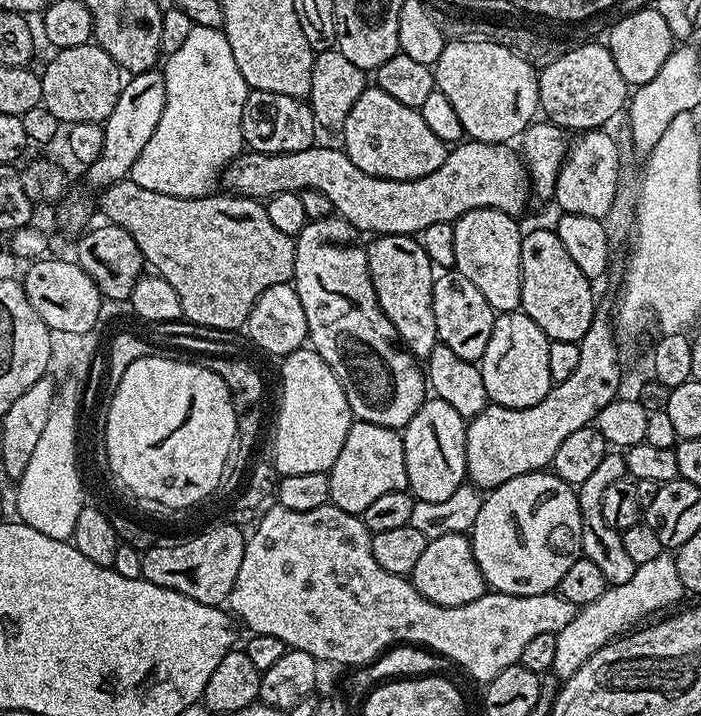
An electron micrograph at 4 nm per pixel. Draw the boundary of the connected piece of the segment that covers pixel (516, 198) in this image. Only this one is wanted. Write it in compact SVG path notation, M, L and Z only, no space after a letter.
M465 139L463 142L457 143L455 147L449 151L447 158L442 162L442 166L438 166L438 170L434 170L434 174L426 174L422 178L414 178L413 180L391 180L390 178L378 178L374 174L366 174L366 170L358 170L358 166L354 166L354 162L350 162L350 158L348 155L343 152L339 147L336 148L320 148L321 146L313 146L311 148L307 148L306 150L298 150L297 152L274 152L274 153L267 153L267 152L254 152L251 150L245 151L243 154L236 157L235 160L232 161L231 164L228 165L227 168L224 170L224 174L222 177L222 184L225 184L227 191L229 193L238 195L238 196L251 196L253 198L267 198L269 196L273 196L274 194L282 194L283 192L305 192L308 188L310 190L318 190L322 194L326 194L326 198L330 198L330 202L332 203L332 207L334 209L335 215L341 216L343 220L346 222L350 222L351 224L356 227L359 232L362 234L368 234L368 232L372 232L371 234L375 234L376 236L416 236L419 233L422 233L426 230L426 226L434 226L434 222L446 222L447 224L452 224L456 221L458 217L462 214L466 214L470 210L478 210L479 208L493 208L494 210L502 210L506 214L510 214L511 216L515 216L517 218L523 217L524 207L528 204L528 196L530 197L530 185L528 183L528 171L524 168L523 159L517 151L515 147L509 146L508 144L487 144L486 142L482 142L481 140L470 140Z

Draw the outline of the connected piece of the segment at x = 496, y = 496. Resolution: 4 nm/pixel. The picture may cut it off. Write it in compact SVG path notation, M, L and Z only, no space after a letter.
M541 470L538 472L527 472L518 478L510 478L510 482L502 482L502 486L491 489L484 496L482 506L478 510L478 518L474 518L474 526L470 533L470 547L474 550L474 558L478 562L478 570L482 570L482 578L485 585L491 591L502 594L514 594L515 596L537 596L559 589L566 570L574 566L574 562L582 556L582 514L580 513L580 498L577 489L568 484L562 478L558 478L551 470Z

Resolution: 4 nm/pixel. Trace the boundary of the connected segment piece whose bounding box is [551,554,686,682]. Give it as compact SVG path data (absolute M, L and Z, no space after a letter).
M662 554L651 562L638 564L632 576L613 583L602 594L602 598L583 605L575 618L556 633L557 648L551 673L560 682L578 674L580 667L594 653L602 650L602 646L625 635L633 626L639 625L643 616L670 607L680 595L685 595L685 592L684 583L678 574L678 566L671 555Z

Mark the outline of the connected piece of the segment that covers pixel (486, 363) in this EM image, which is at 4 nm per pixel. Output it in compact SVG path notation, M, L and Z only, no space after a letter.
M522 311L499 313L494 322L494 330L490 330L490 343L486 346L486 354L478 362L482 382L486 382L486 394L493 404L501 404L507 408L525 408L534 406L546 398L552 388L550 378L550 346L546 333L539 328L527 314Z

